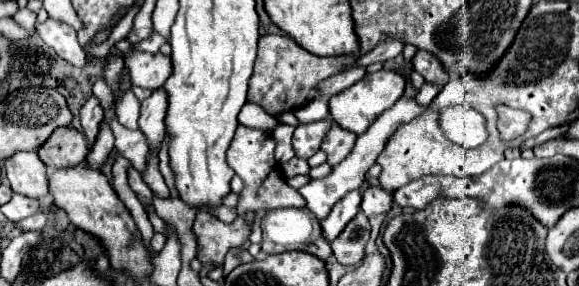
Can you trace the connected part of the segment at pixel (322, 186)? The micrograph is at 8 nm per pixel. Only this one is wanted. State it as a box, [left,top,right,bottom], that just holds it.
[299,97,425,221]

